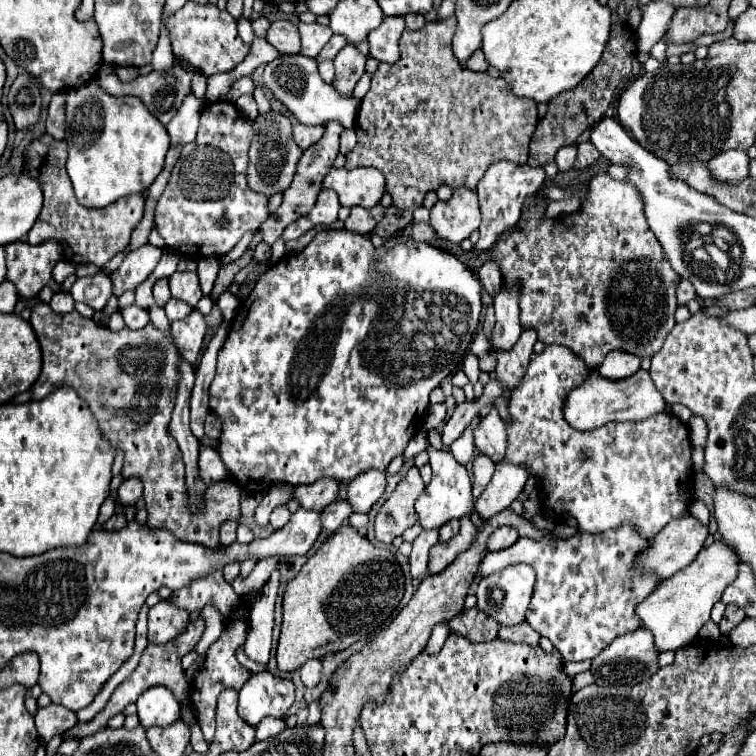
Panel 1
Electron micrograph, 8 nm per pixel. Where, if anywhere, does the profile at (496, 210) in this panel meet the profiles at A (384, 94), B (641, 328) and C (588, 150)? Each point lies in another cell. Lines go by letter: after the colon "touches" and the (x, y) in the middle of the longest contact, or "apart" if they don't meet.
A: touches (499, 160)
B: touches (518, 219)
C: apart

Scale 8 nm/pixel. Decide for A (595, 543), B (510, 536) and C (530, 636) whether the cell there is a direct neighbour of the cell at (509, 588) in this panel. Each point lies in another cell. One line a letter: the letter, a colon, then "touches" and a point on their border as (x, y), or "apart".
A: touches (534, 583)
B: apart
C: touches (513, 624)

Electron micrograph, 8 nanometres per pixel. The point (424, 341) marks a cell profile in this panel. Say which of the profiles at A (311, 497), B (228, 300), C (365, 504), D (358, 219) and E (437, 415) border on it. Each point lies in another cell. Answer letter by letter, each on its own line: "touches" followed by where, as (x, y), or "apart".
A: touches (321, 478)
B: touches (236, 311)
C: touches (365, 472)
D: touches (356, 232)
E: touches (425, 416)

